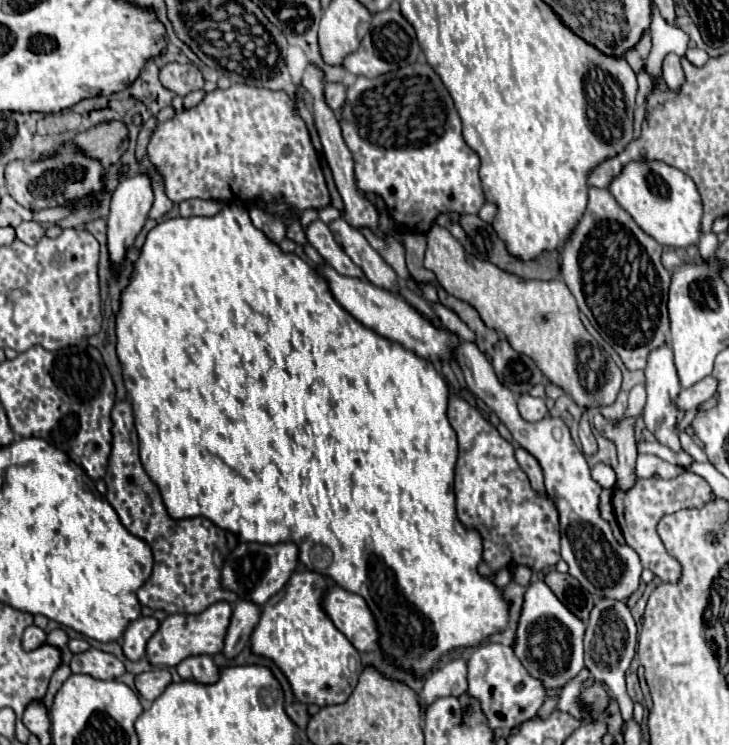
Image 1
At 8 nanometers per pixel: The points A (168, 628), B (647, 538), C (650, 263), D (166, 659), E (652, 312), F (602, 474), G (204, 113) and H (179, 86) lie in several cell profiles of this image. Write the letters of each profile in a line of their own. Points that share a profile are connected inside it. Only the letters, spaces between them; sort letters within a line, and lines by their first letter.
A D
B
C E
F
G
H

